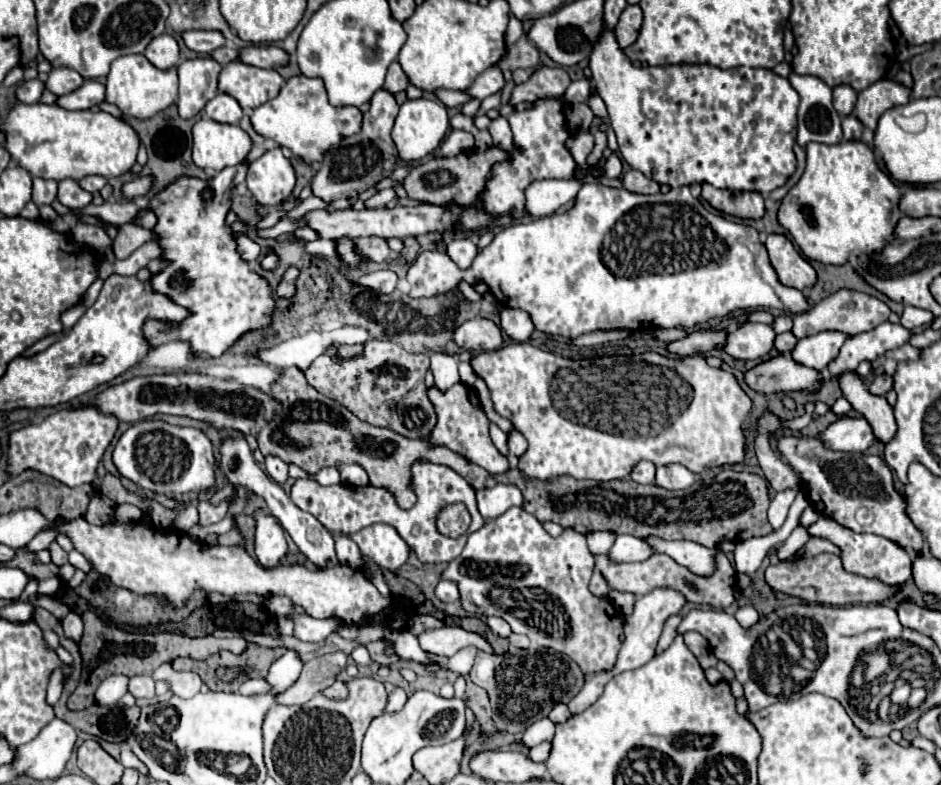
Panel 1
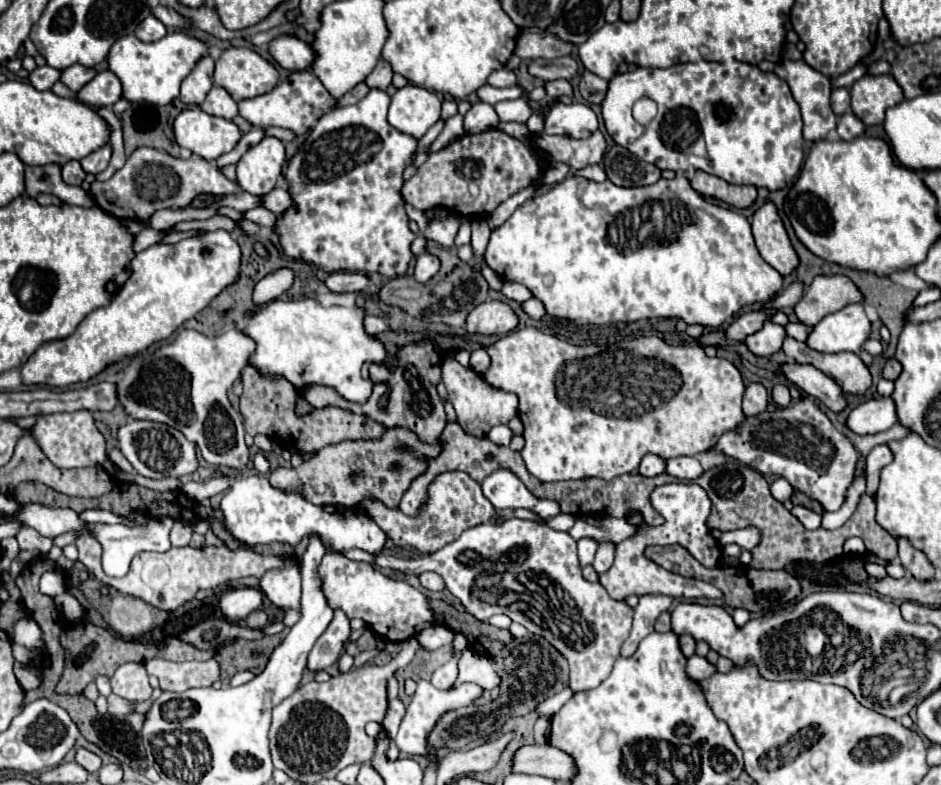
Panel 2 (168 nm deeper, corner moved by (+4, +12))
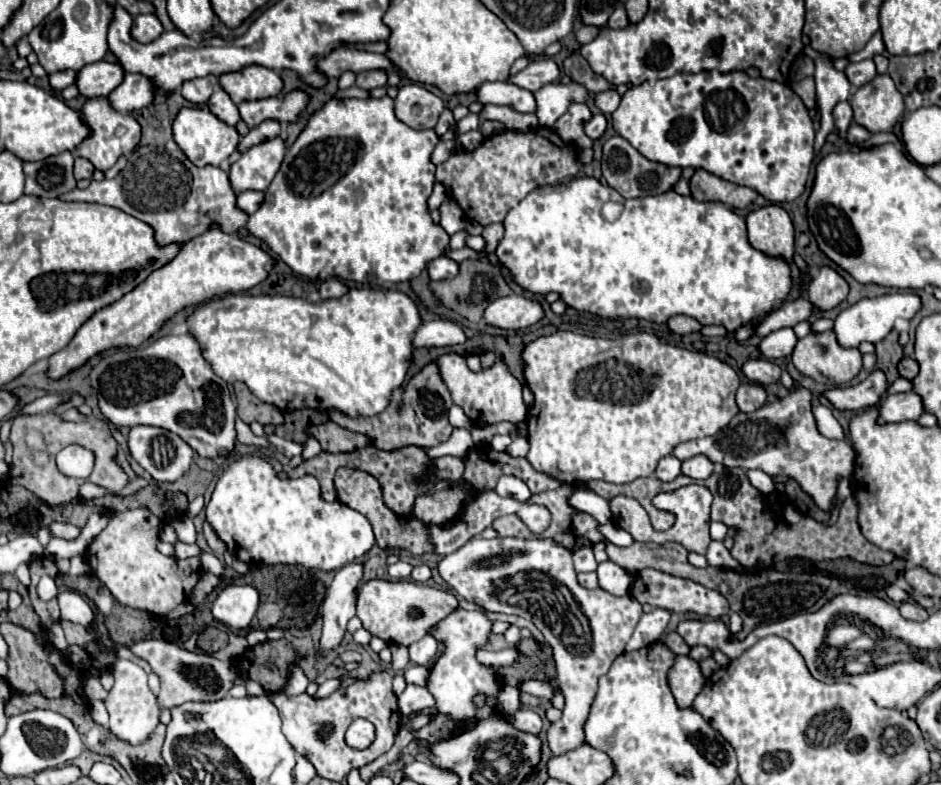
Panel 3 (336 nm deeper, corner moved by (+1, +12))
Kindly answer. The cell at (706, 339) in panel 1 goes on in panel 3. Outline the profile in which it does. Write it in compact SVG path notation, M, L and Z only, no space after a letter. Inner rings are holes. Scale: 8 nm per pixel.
M797 298L793 302L787 302L781 308L765 314L757 322L757 326L753 330L753 336L763 338L763 336L767 336L767 334L771 334L771 332L775 332L775 330L779 330L783 326L795 326L797 322L807 320L811 310L813 310L813 306L809 304L807 298Z

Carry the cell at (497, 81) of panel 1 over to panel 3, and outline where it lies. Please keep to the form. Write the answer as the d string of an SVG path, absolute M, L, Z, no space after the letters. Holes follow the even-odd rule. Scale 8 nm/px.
M537 58L537 60L531 60L529 66L525 70L521 70L519 74L509 76L507 82L535 92L537 88L541 88L545 84L551 84L555 80L559 80L557 64L551 58Z

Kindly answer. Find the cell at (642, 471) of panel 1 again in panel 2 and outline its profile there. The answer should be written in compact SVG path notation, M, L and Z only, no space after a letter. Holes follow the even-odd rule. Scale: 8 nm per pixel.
M646 454L642 458L642 464L640 464L640 474L642 476L648 476L648 478L654 478L658 474L664 474L666 472L666 460L662 456L656 456L656 454Z

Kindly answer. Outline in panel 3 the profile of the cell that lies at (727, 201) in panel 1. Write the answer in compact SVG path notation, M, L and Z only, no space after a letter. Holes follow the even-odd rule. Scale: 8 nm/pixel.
M695 170L689 186L695 200L719 200L731 208L747 208L757 198L753 188L731 184L707 170Z

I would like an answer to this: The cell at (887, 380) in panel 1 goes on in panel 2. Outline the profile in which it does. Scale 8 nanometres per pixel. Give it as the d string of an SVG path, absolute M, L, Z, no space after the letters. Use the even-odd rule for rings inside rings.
M890 358L890 360L886 362L884 370L882 370L882 376L884 376L886 380L896 380L896 378L900 376L900 372L902 372L902 364L900 364L896 358Z

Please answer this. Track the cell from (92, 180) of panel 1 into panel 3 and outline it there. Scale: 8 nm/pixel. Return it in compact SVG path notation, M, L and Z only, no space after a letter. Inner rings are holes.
M93 98L93 100L87 100L83 110L81 110L81 116L85 120L85 124L91 128L91 136L79 144L75 148L75 156L81 156L81 158L87 158L97 170L105 172L109 170L119 156L123 154L129 154L137 144L139 144L139 136L141 136L141 128L139 124L135 122L133 116L129 114L119 114L117 110L113 110L109 104L107 104L107 98Z

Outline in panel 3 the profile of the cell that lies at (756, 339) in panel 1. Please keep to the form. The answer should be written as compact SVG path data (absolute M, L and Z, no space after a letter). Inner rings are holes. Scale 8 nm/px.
M781 328L771 332L769 336L765 336L759 344L759 350L765 358L775 360L775 358L785 358L793 352L797 344L797 336L793 332L793 328Z

